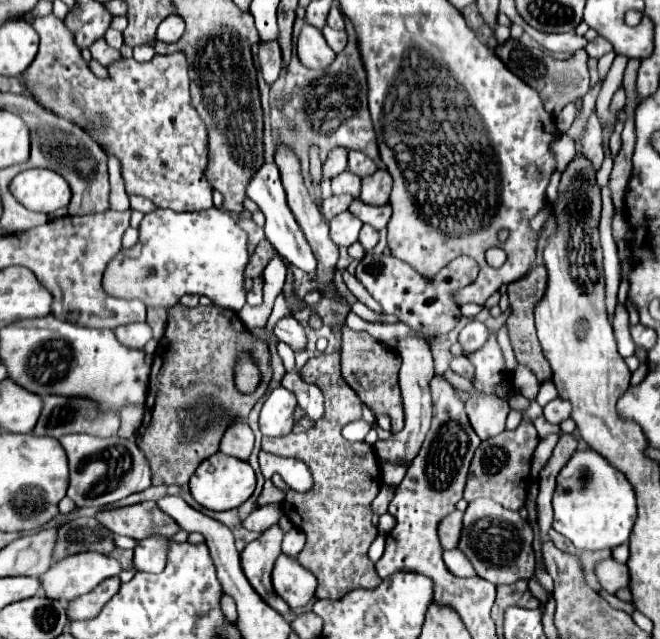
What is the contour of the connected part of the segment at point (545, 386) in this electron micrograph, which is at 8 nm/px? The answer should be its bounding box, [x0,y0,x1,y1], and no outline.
[536,381,558,407]

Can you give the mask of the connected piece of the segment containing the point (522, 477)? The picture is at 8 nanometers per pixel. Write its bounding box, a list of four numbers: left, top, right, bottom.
[464,419,540,511]

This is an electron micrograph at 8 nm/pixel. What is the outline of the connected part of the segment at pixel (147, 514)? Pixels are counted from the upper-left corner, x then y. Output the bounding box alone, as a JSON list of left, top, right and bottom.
[96,501,180,539]

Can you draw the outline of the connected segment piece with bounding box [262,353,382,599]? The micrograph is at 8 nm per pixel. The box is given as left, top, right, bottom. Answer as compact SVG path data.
M340 353L314 357L302 367L300 373L302 379L322 389L326 409L324 417L314 421L314 427L304 433L264 437L262 449L274 455L296 457L310 467L314 475L314 489L308 493L288 489L280 475L274 475L272 483L286 495L282 501L284 515L308 539L298 555L298 563L316 575L316 599L340 599L352 589L372 589L382 583L374 563L368 559L368 547L378 535L378 529L372 523L370 503L380 491L380 465L372 445L350 443L340 433L346 423L362 417L362 401L340 375Z

